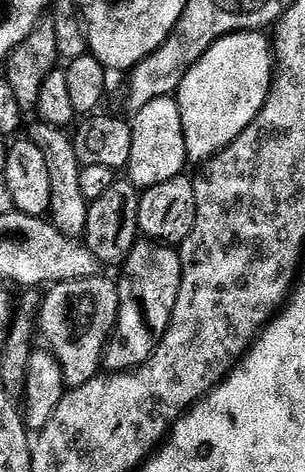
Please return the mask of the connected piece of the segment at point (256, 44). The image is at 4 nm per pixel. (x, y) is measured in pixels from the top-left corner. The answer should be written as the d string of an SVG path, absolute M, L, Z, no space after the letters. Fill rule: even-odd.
M237 31L219 37L180 78L180 86L175 90L174 96L182 117L184 156L189 162L203 163L221 153L231 141L242 135L242 131L246 131L246 127L250 127L258 111L262 111L274 72L274 49L269 38L267 41L264 35L260 31Z

